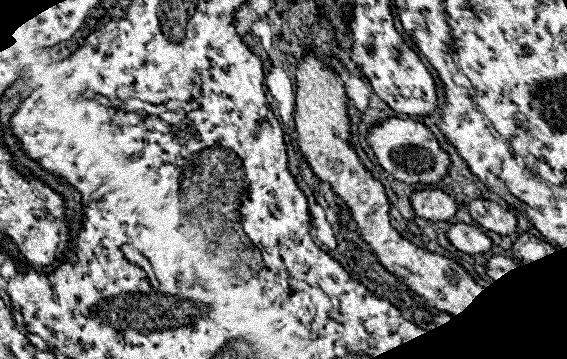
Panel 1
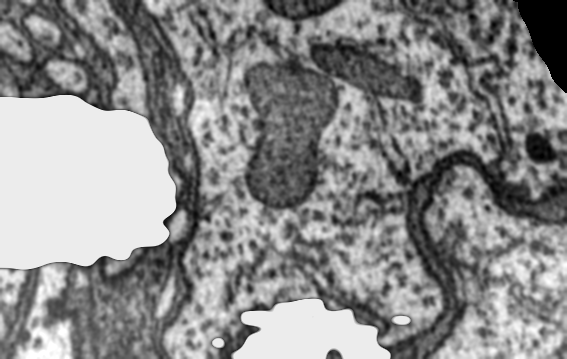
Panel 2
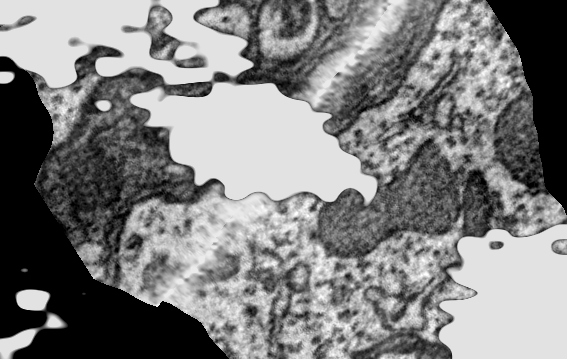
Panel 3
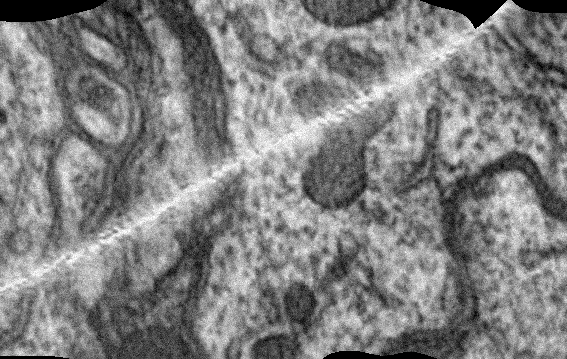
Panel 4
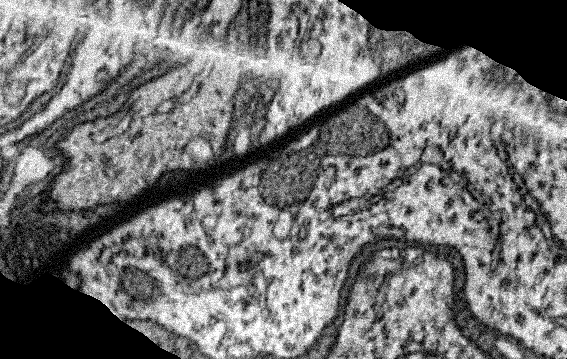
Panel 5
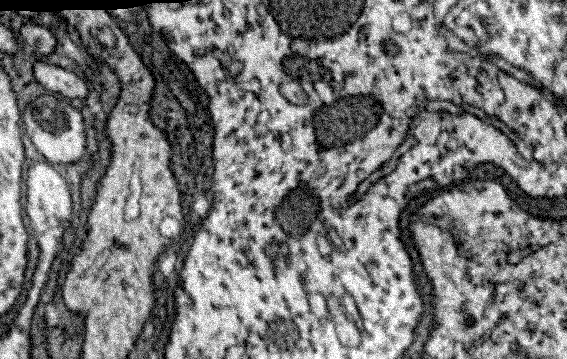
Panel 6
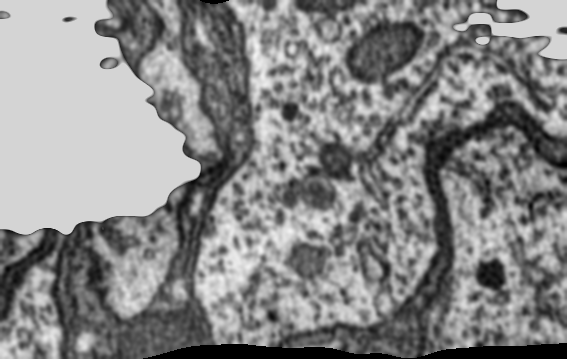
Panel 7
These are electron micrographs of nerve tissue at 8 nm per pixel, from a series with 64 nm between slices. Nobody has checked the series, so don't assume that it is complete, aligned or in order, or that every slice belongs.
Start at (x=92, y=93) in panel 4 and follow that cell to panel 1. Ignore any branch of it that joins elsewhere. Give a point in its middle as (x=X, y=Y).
(x=409, y=149)

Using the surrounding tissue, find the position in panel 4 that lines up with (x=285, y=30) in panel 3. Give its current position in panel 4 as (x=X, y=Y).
(x=115, y=120)

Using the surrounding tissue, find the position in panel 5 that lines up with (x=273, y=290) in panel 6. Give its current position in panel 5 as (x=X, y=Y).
(x=209, y=218)

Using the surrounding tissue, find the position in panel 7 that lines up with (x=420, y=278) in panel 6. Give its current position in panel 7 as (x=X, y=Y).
(x=450, y=227)

